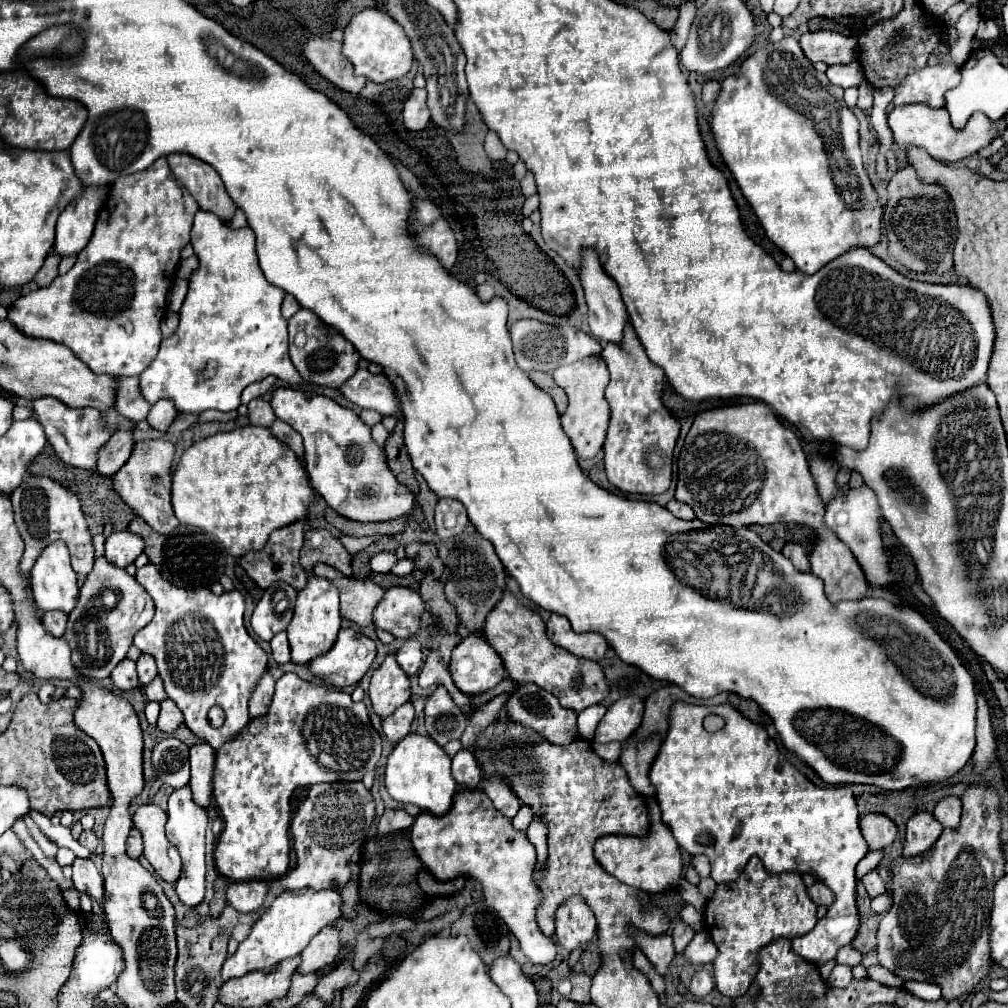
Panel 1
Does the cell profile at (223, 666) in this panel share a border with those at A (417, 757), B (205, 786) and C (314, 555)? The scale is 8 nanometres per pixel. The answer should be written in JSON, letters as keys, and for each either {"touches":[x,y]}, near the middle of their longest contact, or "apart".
{"A":"apart","B":{"touches":[209,744]},"C":"apart"}

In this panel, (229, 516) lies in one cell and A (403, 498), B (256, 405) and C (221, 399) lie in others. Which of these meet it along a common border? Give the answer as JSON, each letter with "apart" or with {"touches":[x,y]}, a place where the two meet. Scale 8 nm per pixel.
{"A":{"touches":[308,479]},"B":{"touches":[260,425]},"C":"apart"}

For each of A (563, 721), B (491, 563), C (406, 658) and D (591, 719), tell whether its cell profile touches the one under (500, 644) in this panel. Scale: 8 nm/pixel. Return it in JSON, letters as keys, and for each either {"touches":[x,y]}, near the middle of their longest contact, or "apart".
{"A":{"touches":[550,693]},"B":{"touches":[492,609]},"C":"apart","D":{"touches":[589,705]}}

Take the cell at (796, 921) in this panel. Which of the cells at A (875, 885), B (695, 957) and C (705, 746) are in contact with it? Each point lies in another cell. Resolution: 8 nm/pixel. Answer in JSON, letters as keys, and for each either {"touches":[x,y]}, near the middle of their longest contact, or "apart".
{"A":"apart","B":{"touches":[715,945]},"C":{"touches":[763,867]}}

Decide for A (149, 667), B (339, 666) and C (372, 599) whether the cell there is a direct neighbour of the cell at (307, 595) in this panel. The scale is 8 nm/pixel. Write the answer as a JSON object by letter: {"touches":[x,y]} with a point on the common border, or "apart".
{"A":"apart","B":{"touches":[326,651]},"C":{"touches":[335,587]}}

